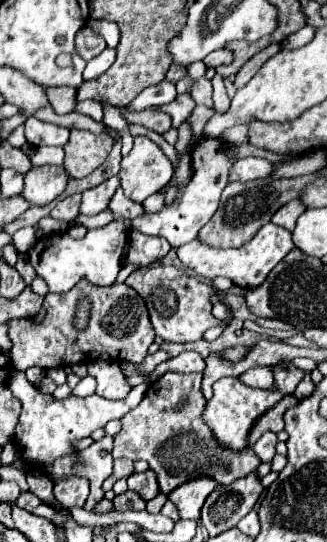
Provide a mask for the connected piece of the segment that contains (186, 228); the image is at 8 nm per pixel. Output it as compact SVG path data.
M200 137L192 145L192 179L184 187L182 195L178 201L164 205L158 213L144 213L136 219L130 221L132 229L144 233L144 235L154 235L154 237L164 237L172 247L180 247L192 239L196 239L198 231L202 225L210 221L214 211L218 209L220 203L220 193L228 185L228 169L232 169L232 163L236 161L236 151L226 145L224 139L220 137Z

